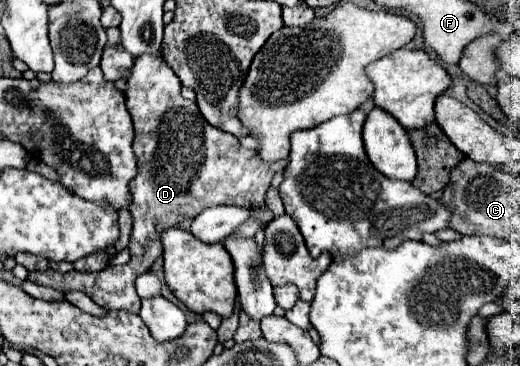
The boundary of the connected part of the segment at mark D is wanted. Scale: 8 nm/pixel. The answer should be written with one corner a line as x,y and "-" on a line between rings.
162,54
160,56
140,56
134,62
132,68
132,76
128,78
128,90
126,90
126,106
128,112
134,120
134,132
136,132
136,140
134,140
134,152
138,156
138,176
132,180
132,204
130,204
130,214
132,214
132,232
130,232
130,244
128,244
128,252
130,252
130,260
124,266
108,266
100,272
76,272
70,270
66,274
56,272
52,268
48,268
46,272
30,272
28,278
36,284
44,284
44,286
52,286
56,290
82,290
86,292
98,306
106,308
106,310
136,310
136,300
140,300
140,296
136,294
134,288
134,280
150,270
152,262
162,254
162,242
160,242
160,234
172,226
178,226
178,222
196,216
198,212
202,212
208,206
220,206
220,204
228,204
228,206
238,206
238,208
246,208
246,210
256,210
256,208
264,208
264,196
266,190
270,188
272,176
276,170
284,170
288,160
278,160
278,162
264,162
260,160
260,156
252,150
246,150
240,146
238,138
234,138
228,132
222,132
218,128
212,128
200,114
196,102
182,98
180,94
180,80
178,76
172,72
172,68
166,66

